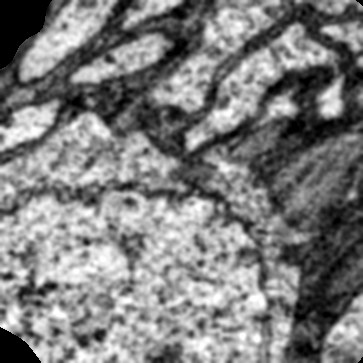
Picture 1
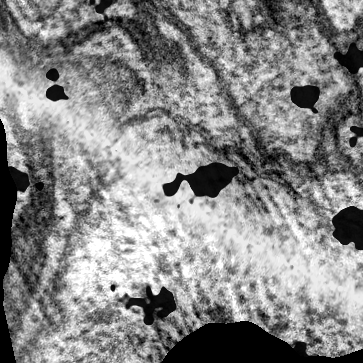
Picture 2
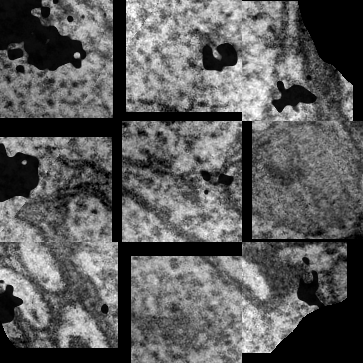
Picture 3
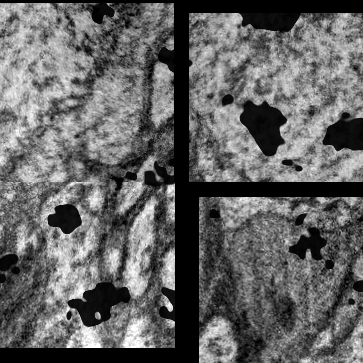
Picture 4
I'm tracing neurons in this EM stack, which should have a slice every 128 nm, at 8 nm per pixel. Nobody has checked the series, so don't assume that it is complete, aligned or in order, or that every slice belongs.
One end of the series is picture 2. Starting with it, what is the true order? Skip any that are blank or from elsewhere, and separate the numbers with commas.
2, 3, 4, 1

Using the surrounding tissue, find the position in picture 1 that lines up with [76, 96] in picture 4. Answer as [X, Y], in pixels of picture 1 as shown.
[67, 187]

